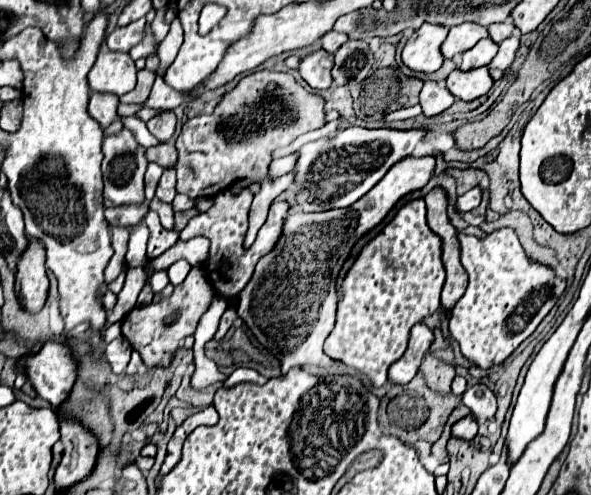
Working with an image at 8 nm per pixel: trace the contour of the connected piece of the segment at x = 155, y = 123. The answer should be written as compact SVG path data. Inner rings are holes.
M171 109L167 111L161 111L157 113L153 119L147 121L147 129L159 139L159 141L169 141L173 131L175 131L175 123L177 123L177 117Z

